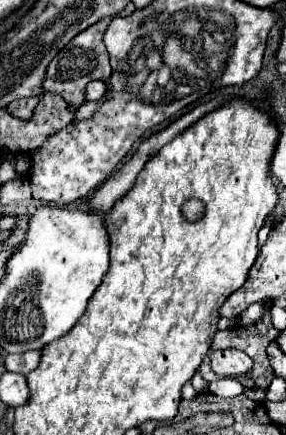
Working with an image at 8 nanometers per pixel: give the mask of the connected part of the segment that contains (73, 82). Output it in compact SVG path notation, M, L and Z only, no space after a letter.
M103 17L99 19L95 25L87 27L85 31L81 31L79 35L75 35L61 51L59 55L55 55L55 59L49 63L47 67L47 75L45 75L45 81L43 81L43 89L41 89L41 95L37 97L31 97L29 99L29 113L33 109L35 103L41 101L41 97L45 93L57 93L65 99L65 103L71 107L71 109L79 109L81 105L87 103L85 99L85 87L91 79L101 79L101 81L107 81L111 77L111 65L109 65L109 55L107 55L107 49L103 47L103 33L109 25L111 17Z

